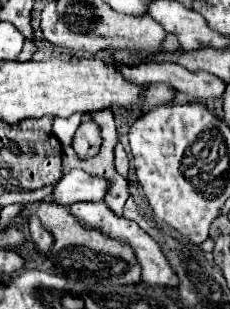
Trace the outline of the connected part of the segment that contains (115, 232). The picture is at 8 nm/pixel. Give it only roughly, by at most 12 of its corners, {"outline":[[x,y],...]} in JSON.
{"outline":[[104,202],[72,204],[86,228],[134,250],[148,286],[178,286],[160,246]]}

